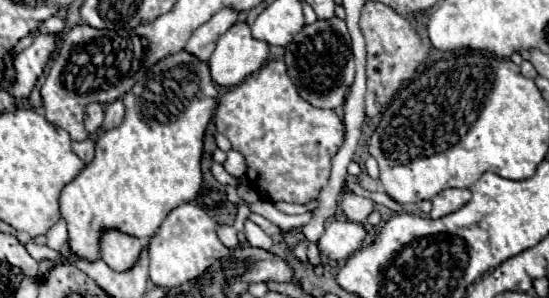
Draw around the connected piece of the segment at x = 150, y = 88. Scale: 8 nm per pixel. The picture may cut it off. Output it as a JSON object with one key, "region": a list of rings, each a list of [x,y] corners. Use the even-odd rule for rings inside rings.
{"region":[[[179,52],[179,54],[171,54],[167,58],[163,58],[163,62],[157,62],[145,76],[143,82],[137,82],[123,98],[123,104],[125,104],[125,120],[121,126],[113,128],[113,130],[107,130],[105,134],[99,136],[97,144],[95,144],[95,158],[77,174],[77,178],[73,182],[69,182],[63,190],[61,190],[61,198],[59,198],[59,210],[61,210],[61,218],[65,220],[67,224],[67,230],[69,230],[69,240],[67,240],[67,246],[69,246],[69,252],[77,258],[83,258],[83,260],[89,260],[89,262],[95,262],[101,258],[101,248],[99,248],[99,240],[101,240],[101,234],[107,232],[107,230],[121,230],[123,234],[129,234],[129,236],[135,236],[135,238],[141,238],[141,240],[147,240],[147,238],[153,238],[157,228],[161,226],[163,218],[179,204],[183,202],[189,202],[189,200],[195,200],[202,189],[202,171],[199,168],[199,162],[201,162],[201,152],[203,152],[203,134],[205,134],[205,128],[213,116],[213,110],[217,106],[217,88],[213,86],[213,80],[209,76],[209,66],[199,62],[197,58],[191,58],[191,54],[187,52]]]}

